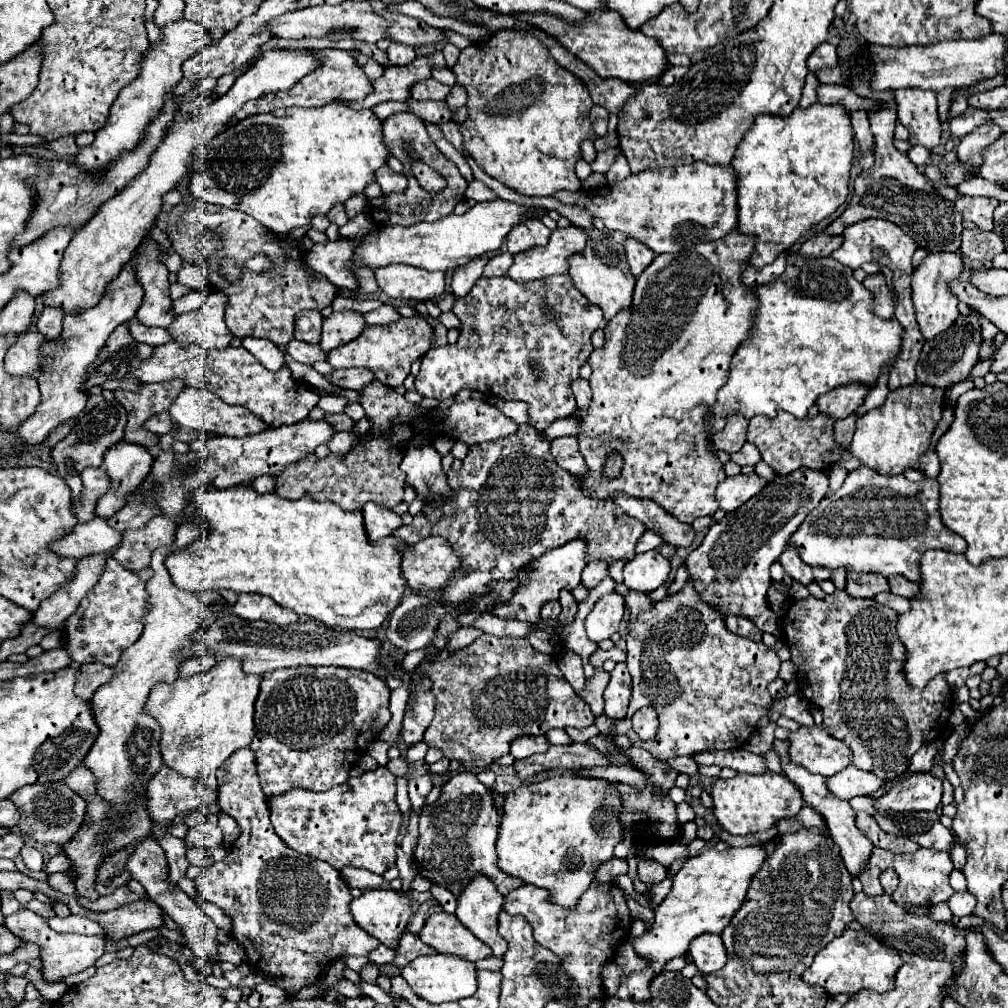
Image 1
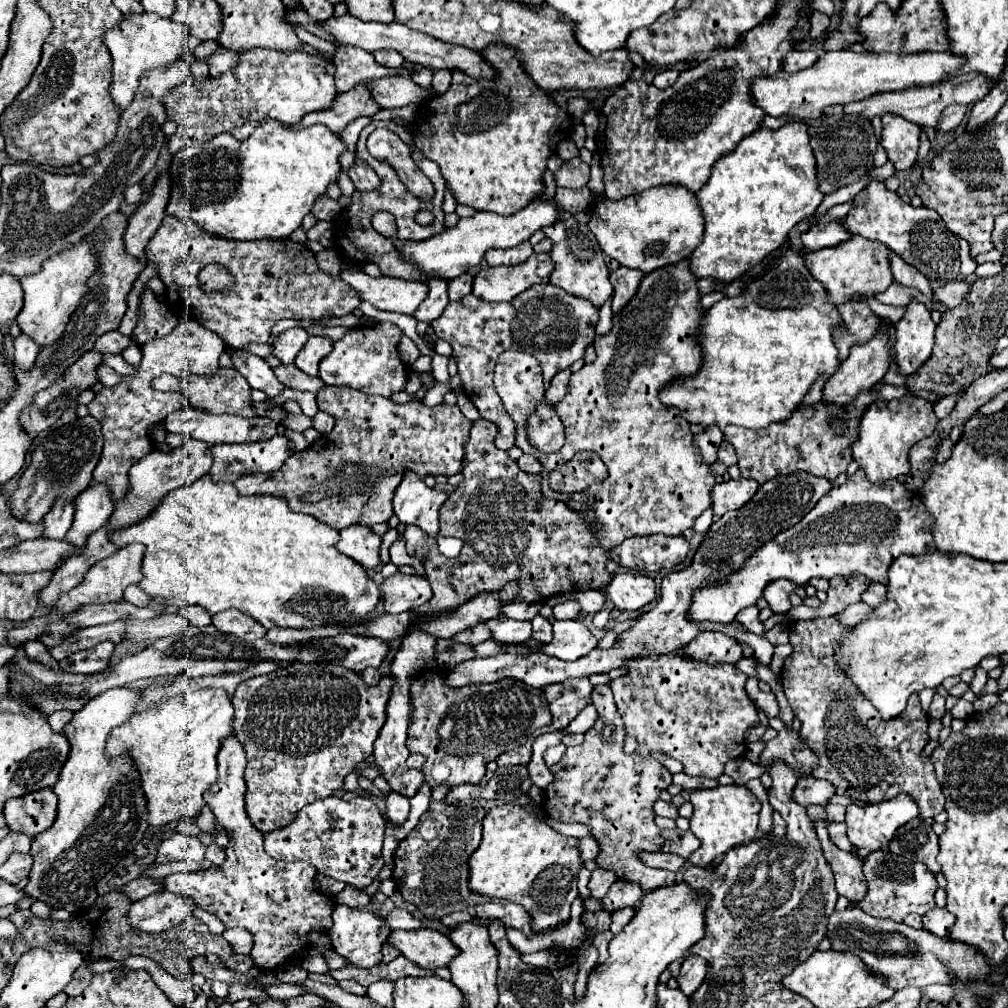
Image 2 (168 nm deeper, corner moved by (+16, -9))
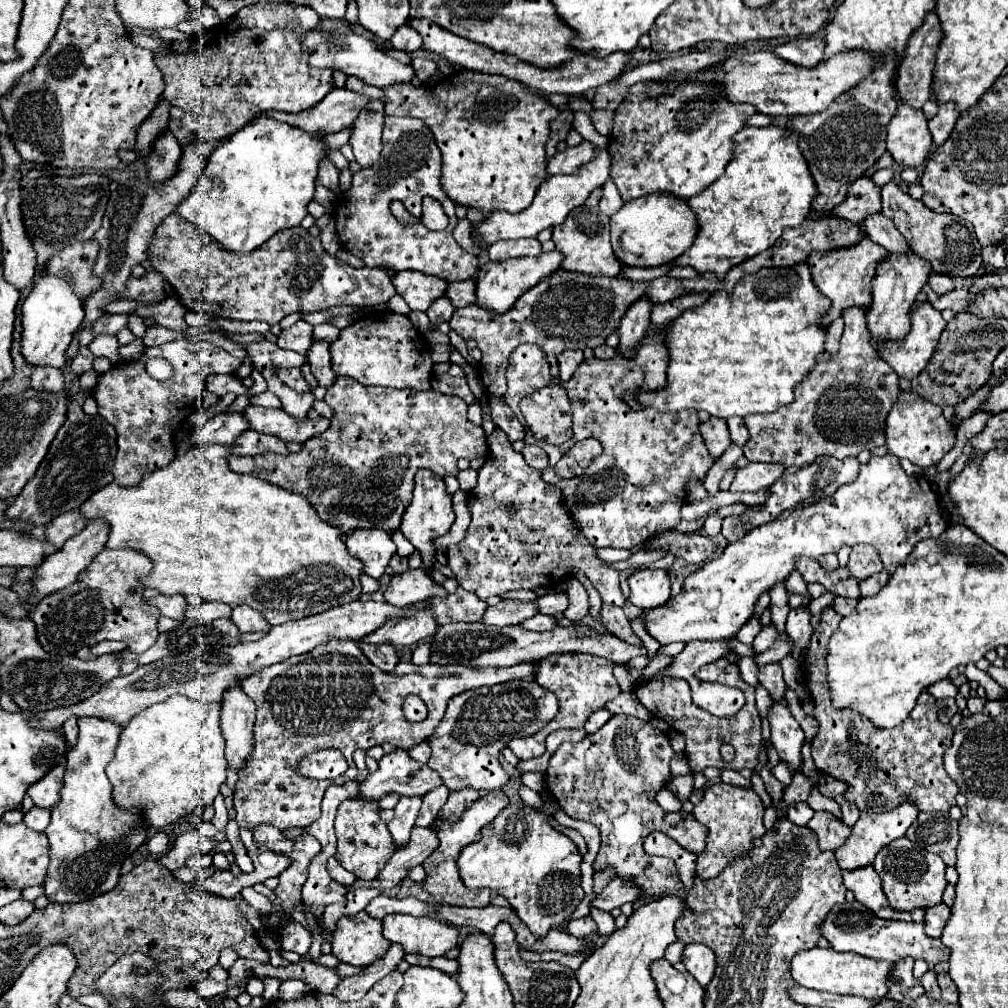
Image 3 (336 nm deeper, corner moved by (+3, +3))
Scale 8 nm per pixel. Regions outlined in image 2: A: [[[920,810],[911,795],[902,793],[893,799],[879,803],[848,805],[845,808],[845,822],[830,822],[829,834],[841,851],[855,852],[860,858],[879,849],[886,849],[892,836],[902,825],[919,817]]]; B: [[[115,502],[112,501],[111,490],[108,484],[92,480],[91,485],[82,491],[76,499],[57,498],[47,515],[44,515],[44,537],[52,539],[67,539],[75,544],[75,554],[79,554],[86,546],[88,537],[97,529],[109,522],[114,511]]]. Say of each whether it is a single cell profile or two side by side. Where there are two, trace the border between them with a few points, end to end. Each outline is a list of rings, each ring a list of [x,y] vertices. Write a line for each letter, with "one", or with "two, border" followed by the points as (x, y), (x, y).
A: two, border (845, 821), (847, 838), (855, 850)
B: two, border (73, 502), (73, 518), (71, 525), (65, 533), (65, 537)

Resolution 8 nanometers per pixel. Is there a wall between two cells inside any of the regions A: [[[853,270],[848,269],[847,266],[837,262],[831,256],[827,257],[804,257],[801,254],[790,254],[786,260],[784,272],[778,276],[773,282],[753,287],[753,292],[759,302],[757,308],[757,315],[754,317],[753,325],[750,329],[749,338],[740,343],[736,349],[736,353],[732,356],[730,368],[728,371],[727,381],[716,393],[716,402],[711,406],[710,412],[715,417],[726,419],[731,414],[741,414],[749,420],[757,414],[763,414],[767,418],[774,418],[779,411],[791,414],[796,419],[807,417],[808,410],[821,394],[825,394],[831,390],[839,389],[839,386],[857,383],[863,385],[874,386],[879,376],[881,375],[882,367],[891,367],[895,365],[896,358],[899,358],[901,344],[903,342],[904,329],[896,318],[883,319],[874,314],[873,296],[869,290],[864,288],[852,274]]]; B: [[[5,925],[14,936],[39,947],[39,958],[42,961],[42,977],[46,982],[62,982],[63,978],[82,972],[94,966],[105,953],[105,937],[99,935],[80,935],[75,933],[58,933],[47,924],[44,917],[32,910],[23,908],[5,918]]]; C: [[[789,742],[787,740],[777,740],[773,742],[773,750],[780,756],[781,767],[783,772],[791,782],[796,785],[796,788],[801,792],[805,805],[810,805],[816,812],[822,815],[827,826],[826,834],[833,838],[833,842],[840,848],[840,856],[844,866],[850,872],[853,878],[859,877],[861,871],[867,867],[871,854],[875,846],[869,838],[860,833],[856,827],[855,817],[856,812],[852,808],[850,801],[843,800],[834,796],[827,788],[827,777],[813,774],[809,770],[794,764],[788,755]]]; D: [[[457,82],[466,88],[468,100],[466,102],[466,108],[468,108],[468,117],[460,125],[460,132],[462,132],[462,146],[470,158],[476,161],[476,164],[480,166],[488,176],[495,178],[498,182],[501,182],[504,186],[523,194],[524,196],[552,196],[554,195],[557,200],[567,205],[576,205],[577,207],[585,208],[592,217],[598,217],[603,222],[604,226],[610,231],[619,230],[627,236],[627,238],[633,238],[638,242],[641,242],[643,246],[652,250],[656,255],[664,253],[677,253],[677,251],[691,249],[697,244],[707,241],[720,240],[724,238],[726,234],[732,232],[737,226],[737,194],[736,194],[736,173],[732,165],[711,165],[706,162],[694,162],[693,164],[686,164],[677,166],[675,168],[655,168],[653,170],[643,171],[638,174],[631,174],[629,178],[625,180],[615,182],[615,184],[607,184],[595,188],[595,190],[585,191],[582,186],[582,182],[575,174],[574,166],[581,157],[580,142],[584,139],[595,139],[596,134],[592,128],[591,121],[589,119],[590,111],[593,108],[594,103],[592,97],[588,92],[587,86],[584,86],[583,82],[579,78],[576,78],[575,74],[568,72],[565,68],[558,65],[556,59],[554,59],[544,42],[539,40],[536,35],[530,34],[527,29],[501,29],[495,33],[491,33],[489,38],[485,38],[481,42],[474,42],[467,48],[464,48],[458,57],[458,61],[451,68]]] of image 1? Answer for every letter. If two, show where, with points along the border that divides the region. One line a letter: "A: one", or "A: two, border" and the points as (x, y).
A: one
B: one
C: one
D: two, border (582, 189), (575, 191), (561, 189), (554, 195)

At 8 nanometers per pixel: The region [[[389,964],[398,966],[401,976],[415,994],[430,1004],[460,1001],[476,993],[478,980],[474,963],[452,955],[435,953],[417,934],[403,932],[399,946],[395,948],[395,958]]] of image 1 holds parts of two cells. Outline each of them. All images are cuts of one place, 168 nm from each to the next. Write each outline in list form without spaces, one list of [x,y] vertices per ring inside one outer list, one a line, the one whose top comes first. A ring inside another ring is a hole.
[[[404,931],[399,940],[399,946],[395,948],[395,958],[389,964],[398,966],[400,971],[409,962],[413,962],[419,956],[431,956],[435,954],[434,949],[420,940],[419,935]]]
[[[435,953],[431,956],[419,956],[413,962],[409,962],[401,972],[401,976],[415,994],[430,1004],[460,1001],[476,993],[476,966],[468,960],[452,955]]]

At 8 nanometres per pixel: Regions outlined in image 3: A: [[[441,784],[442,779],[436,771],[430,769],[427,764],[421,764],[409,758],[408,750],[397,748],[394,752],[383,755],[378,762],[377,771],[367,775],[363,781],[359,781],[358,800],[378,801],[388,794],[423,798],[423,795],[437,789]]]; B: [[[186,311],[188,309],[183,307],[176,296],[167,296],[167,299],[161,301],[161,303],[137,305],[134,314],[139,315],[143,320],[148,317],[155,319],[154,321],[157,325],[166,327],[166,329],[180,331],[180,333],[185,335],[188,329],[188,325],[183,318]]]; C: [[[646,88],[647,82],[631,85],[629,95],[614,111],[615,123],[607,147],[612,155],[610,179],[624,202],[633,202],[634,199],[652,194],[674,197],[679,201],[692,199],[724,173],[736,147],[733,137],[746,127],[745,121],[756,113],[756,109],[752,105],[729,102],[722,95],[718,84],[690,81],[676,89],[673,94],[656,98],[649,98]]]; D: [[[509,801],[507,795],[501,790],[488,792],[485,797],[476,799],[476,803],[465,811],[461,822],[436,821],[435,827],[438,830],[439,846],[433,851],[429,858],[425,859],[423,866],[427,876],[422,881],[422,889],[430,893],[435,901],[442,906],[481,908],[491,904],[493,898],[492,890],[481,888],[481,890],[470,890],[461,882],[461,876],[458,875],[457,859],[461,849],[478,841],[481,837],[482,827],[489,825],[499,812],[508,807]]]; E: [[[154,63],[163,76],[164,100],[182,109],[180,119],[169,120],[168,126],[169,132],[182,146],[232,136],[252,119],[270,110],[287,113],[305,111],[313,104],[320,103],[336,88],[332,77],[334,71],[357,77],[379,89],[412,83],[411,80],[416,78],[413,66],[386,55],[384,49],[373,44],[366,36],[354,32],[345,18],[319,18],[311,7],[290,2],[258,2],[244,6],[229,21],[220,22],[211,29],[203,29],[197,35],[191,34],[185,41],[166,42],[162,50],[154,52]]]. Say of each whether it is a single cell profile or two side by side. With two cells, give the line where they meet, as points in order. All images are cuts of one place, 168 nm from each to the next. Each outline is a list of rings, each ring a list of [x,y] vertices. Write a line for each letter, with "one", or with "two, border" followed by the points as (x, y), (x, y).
A: one
B: one
C: one
D: one
E: two, border (320, 18), (316, 26), (305, 29), (298, 40), (311, 66), (333, 71)

